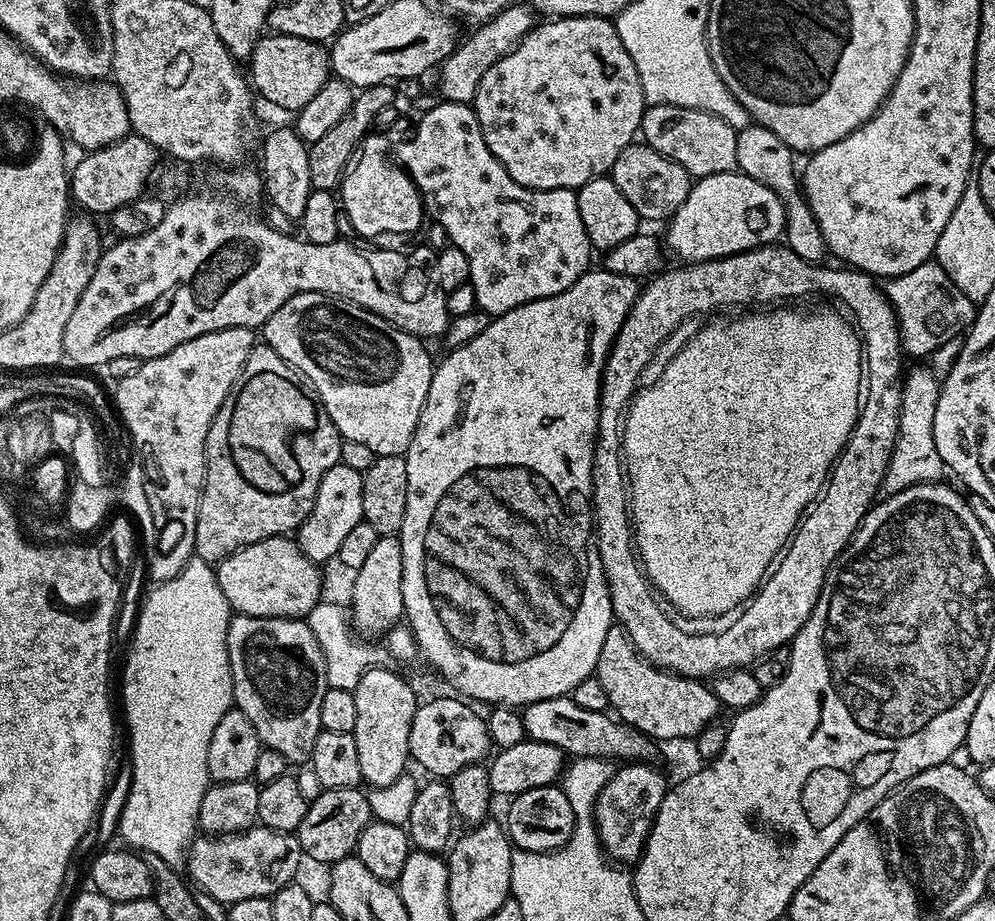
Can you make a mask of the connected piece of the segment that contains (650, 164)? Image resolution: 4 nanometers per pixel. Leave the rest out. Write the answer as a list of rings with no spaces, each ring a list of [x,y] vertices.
[[[633,142],[626,145],[622,154],[614,162],[610,173],[610,179],[622,194],[626,194],[626,202],[634,206],[634,210],[640,215],[641,221],[648,220],[667,221],[686,202],[686,194],[690,194],[694,180],[688,175],[678,162],[658,154],[650,145],[643,142]]]

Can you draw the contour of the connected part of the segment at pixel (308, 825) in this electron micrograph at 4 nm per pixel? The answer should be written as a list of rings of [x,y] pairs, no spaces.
[[[325,788],[317,793],[294,835],[300,839],[300,851],[307,859],[309,856],[320,864],[331,866],[355,853],[358,838],[373,815],[367,795],[360,788]]]

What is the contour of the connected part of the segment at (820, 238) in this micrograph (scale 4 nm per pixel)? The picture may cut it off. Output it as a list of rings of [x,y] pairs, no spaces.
[[[749,124],[739,129],[737,141],[737,169],[755,181],[762,182],[764,188],[774,190],[783,202],[787,246],[808,262],[821,263],[827,257],[827,244],[817,219],[809,210],[808,201],[802,193],[799,177],[794,177],[794,159],[792,150],[773,132],[757,124]]]

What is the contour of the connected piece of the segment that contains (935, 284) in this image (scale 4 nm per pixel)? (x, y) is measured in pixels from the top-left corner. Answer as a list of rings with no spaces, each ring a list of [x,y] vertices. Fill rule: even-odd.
[[[932,260],[904,275],[887,279],[884,291],[895,310],[900,341],[909,357],[929,357],[938,346],[961,335],[975,320],[978,311],[975,301],[962,294],[940,264]]]

